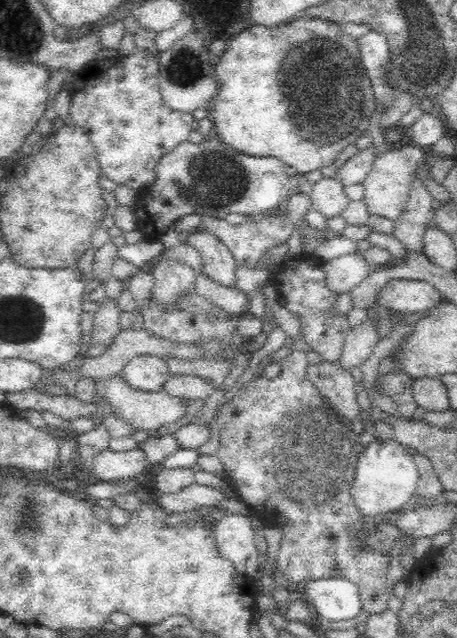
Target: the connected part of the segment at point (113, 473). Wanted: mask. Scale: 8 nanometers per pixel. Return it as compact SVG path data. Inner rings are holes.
M108 447L94 457L89 469L95 480L112 483L136 477L146 470L148 464L141 449L112 451Z

